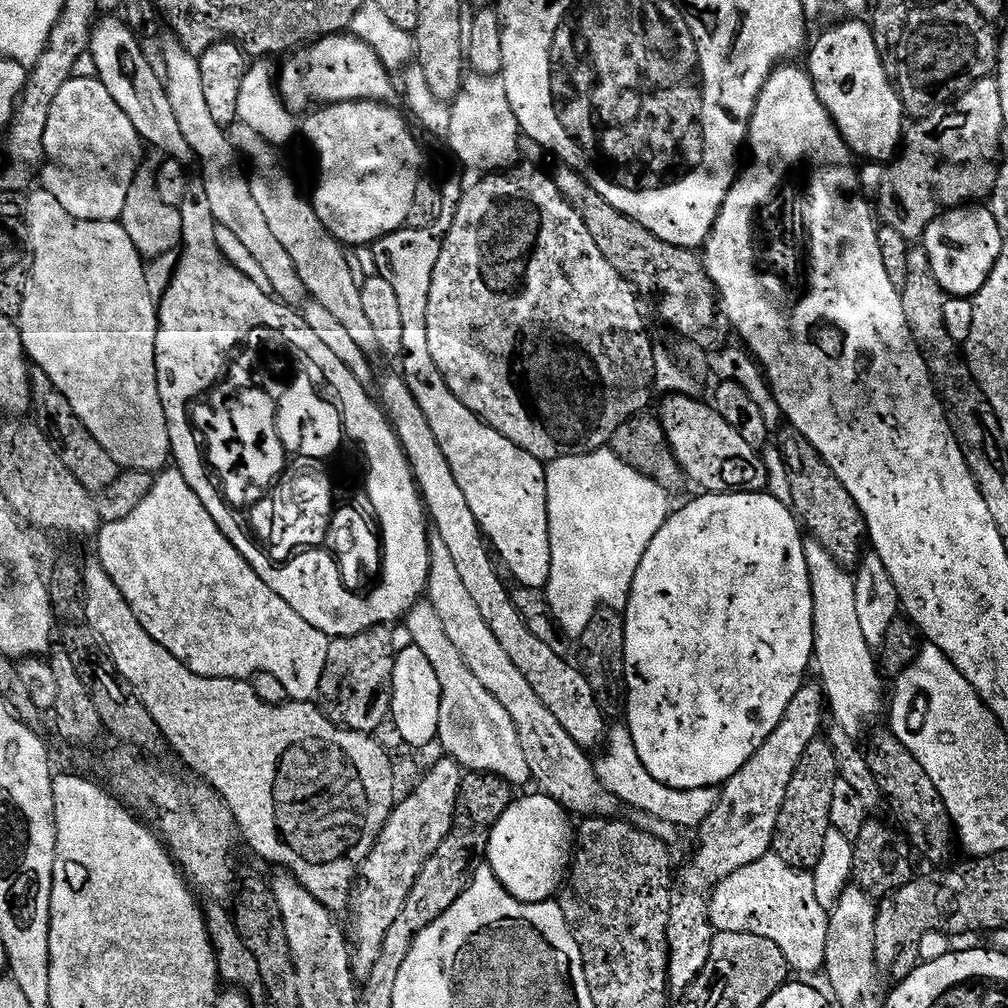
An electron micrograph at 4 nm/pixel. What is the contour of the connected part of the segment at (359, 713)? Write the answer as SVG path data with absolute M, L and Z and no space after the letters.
M367 628L353 636L338 636L332 640L326 654L326 670L318 693L322 711L342 728L351 732L375 733L392 711L392 679L397 650L391 641L392 628Z

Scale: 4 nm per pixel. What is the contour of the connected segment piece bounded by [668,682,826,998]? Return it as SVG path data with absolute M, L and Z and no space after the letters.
M816 682L801 684L774 734L762 742L750 762L746 762L734 778L722 785L718 806L714 806L710 818L700 824L696 853L681 872L679 869L678 895L673 899L668 915L668 990L673 997L687 997L711 956L714 929L710 897L714 889L730 874L742 870L742 866L750 866L750 862L758 862L758 858L772 852L774 830L778 826L778 814L784 805L790 778L794 778L794 770L798 762L802 762L806 746L821 735L820 719L823 716L826 716L823 687Z

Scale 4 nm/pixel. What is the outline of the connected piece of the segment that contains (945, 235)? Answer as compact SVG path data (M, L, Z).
M980 202L940 213L922 237L922 248L928 253L935 277L952 298L972 298L982 290L1002 254L1004 243L1006 234L998 226L991 207Z

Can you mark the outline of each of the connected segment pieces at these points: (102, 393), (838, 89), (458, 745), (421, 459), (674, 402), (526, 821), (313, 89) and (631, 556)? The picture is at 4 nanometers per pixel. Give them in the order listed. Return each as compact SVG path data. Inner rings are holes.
M43 190L36 191L27 197L27 199L29 198L28 208L26 204L26 223L32 246L32 271L28 274L28 286L24 290L24 301L18 317L24 351L29 361L35 367L37 364L48 375L49 382L56 387L53 389L59 395L64 396L66 402L70 402L74 414L78 414L78 418L84 423L86 430L90 430L92 437L104 447L106 454L110 454L110 458L114 458L114 462L120 464L121 469L159 474L169 467L173 451L162 398L158 394L158 374L156 373L156 335L160 325L158 304L157 301L150 298L150 290L146 290L145 261L134 246L134 242L130 242L130 234L126 234L126 230L119 222L76 220L64 209L62 202L58 202L58 198L54 198L54 194Z
M852 18L849 24L840 24L829 32L824 32L811 45L807 53L808 64L806 71L812 77L812 84L816 87L818 98L822 106L828 111L832 121L835 122L840 136L848 144L849 149L857 157L865 156L868 162L888 162L895 157L906 131L906 113L904 104L900 101L900 93L894 83L893 77L884 69L882 49L875 44L874 34L867 23L860 18Z
M424 598L408 611L406 624L413 634L413 645L434 666L440 683L440 717L438 718L438 744L444 747L443 755L451 758L468 772L489 772L501 776L513 786L529 783L532 780L525 751L519 742L519 732L507 713L506 706L468 669L458 646L450 642L450 634L438 618L438 610L432 601Z
M396 374L383 380L384 377L378 384L379 401L410 462L425 509L434 521L435 531L437 528L439 539L450 546L450 554L454 554L462 582L466 582L466 590L470 590L474 602L478 602L482 618L486 618L490 630L494 630L494 638L498 638L502 650L510 654L510 662L526 674L526 682L534 686L534 694L538 694L574 742L585 750L592 750L600 743L601 747L606 740L606 713L590 682L575 663L567 664L561 653L550 650L550 646L546 646L546 642L542 642L542 638L537 638L530 626L526 626L522 614L518 614L514 606L509 585L504 585L503 578L496 573L497 561L484 533L480 531L480 523L474 518L474 510L470 510L470 502L466 502L466 494L462 494L462 486L458 486L458 478L454 478L454 470L450 470L450 462L446 462L446 454L442 454L442 446L438 446L438 438L434 438L434 430L430 430L430 422L426 422L426 414L422 414L422 406L418 406L403 375Z
M674 392L663 397L658 417L672 448L685 472L694 485L701 484L705 493L763 492L768 485L768 468L764 460L756 456L753 441L745 436L737 425L731 424L711 403L703 404L692 394Z
M536 794L513 799L488 836L487 867L515 900L537 904L561 891L574 855L573 817L554 798Z
M337 34L321 36L319 40L311 41L307 46L301 46L283 57L284 65L278 68L278 91L281 100L293 113L307 113L313 106L329 104L345 104L351 100L374 100L377 102L392 102L397 99L398 88L392 85L393 73L384 65L371 46L355 34Z
M601 450L598 452L587 452L585 456L563 456L551 461L547 465L548 473L548 517L550 518L550 548L552 550L552 566L550 568L550 578L546 595L548 604L552 607L552 615L558 625L559 631L568 638L578 638L590 626L594 614L599 608L623 609L628 603L628 595L634 582L634 574L638 574L638 566L650 546L654 542L654 534L662 530L662 526L668 521L670 507L668 499L670 493L659 484L658 481L644 476L637 469L631 468L626 462L622 461L611 450Z

